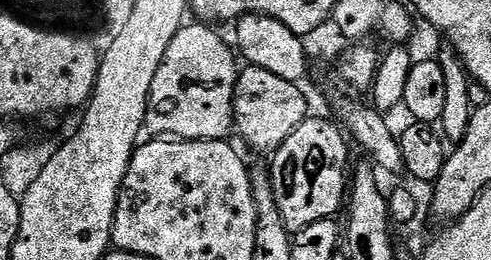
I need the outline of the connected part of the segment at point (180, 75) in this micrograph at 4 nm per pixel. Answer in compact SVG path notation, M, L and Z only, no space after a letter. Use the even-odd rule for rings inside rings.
M202 21L188 22L169 41L161 69L153 77L147 106L146 130L155 137L181 139L226 140L235 126L236 52L232 44L222 39ZM232 51L232 52L231 52Z

